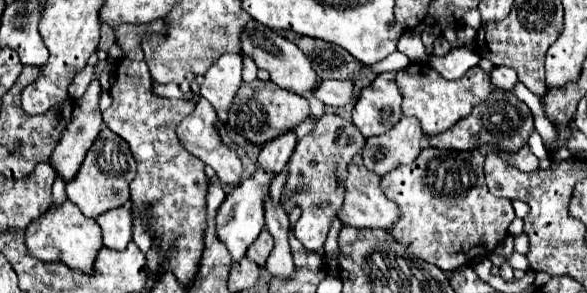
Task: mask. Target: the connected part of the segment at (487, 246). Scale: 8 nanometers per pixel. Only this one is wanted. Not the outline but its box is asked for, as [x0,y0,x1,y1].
[381,145,515,269]

